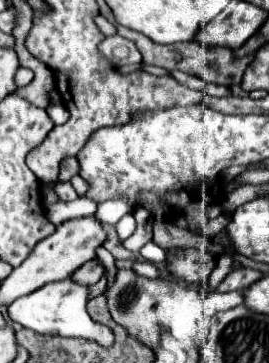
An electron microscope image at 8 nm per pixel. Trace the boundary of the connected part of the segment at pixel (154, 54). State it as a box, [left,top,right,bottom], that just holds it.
[118,26,252,86]

